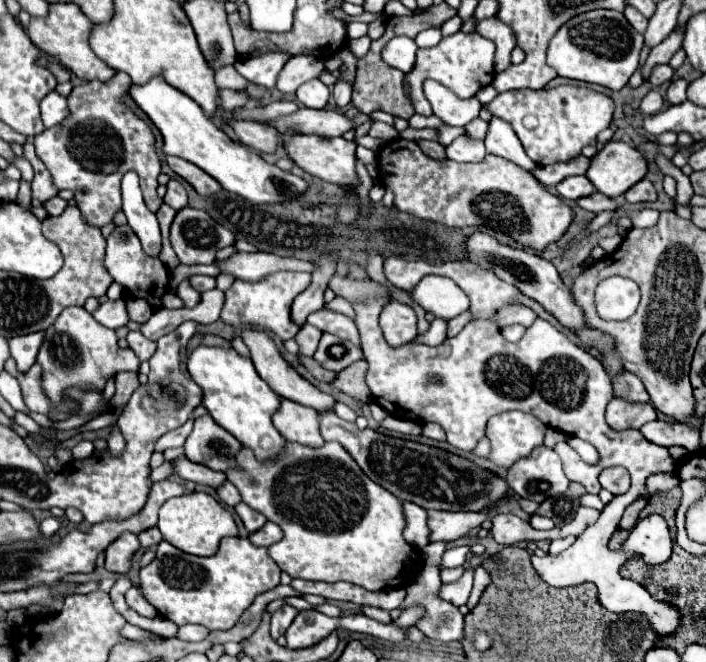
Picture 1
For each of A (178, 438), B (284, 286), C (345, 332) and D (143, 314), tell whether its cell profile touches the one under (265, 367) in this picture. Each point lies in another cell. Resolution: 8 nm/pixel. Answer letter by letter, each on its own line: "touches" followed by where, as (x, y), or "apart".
A: apart
B: touches (260, 330)
C: apart
D: apart

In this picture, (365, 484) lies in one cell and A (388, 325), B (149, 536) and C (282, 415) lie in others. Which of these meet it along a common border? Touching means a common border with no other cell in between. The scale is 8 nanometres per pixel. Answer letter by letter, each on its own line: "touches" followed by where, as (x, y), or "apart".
A: apart
B: apart
C: touches (305, 445)

